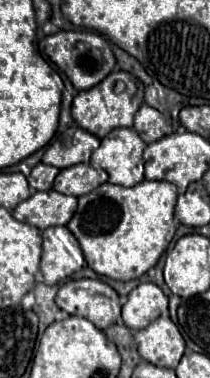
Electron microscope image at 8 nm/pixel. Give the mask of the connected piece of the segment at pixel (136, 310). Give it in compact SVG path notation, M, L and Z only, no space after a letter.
M143 282L133 288L123 304L123 322L131 330L141 330L167 310L167 296L155 282Z

